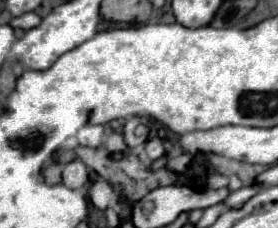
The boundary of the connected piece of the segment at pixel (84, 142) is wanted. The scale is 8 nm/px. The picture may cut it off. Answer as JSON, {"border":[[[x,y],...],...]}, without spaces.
{"border":[[[85,126],[85,128],[79,130],[77,140],[79,140],[81,146],[95,148],[95,146],[101,146],[103,144],[103,134],[105,134],[105,128],[103,126]]]}

